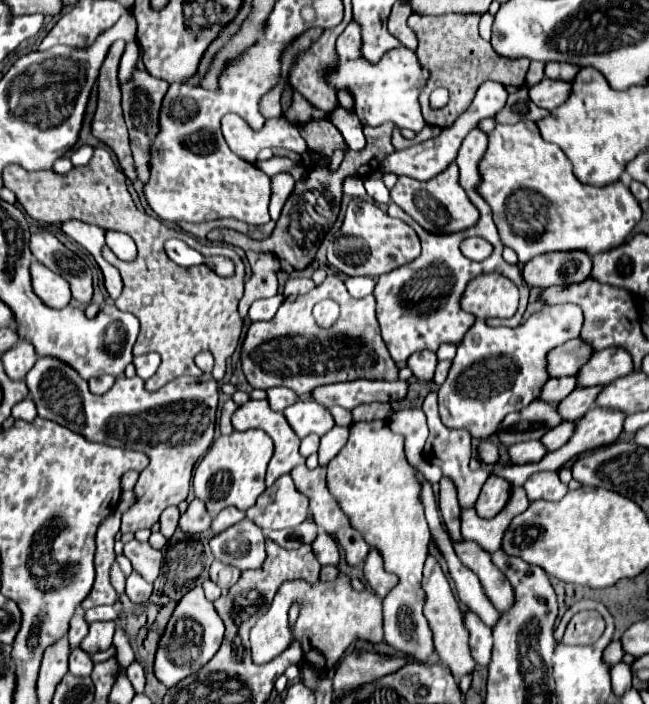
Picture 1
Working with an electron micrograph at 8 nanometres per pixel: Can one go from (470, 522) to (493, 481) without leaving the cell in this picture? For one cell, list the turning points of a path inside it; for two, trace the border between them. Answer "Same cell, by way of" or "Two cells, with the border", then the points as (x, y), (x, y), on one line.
Two cells, with the border (475, 508), (478, 517), (481, 517), (481, 519), (492, 519), (492, 517), (495, 517), (502, 511), (510, 500), (513, 486)

